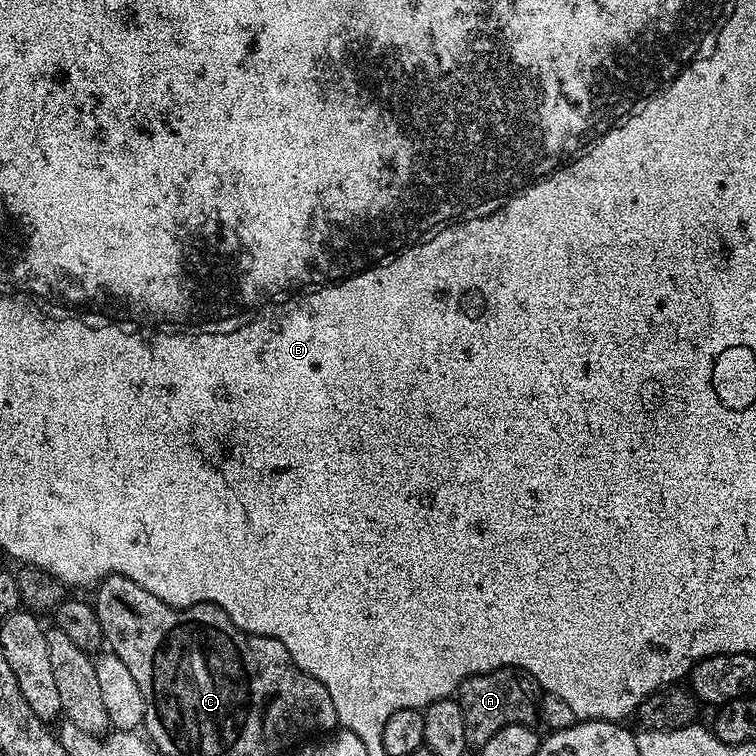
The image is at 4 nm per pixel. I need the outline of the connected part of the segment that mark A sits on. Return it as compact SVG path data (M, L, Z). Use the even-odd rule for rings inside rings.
M499 668L493 672L483 672L477 676L471 676L468 680L463 680L458 689L458 699L462 710L462 722L466 722L466 742L469 749L478 750L502 730L502 726L511 724L535 725L540 720L540 696L538 695L538 685L527 672L522 672L518 668Z

